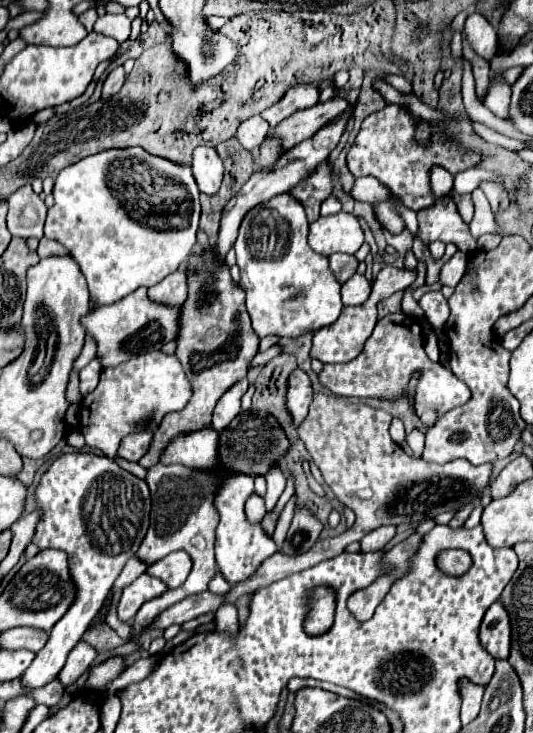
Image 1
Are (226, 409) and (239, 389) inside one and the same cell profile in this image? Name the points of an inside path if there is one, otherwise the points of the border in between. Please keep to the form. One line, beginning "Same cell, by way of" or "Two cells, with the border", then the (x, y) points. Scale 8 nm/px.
Same cell, by way of (230, 399)

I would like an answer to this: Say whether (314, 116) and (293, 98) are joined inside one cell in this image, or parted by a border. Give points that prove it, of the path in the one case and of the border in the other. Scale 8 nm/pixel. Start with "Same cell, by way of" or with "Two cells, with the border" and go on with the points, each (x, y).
Two cells, with the border (271, 129), (275, 129), (284, 119), (293, 115), (296, 111), (308, 109), (308, 107), (313, 107), (319, 102)

